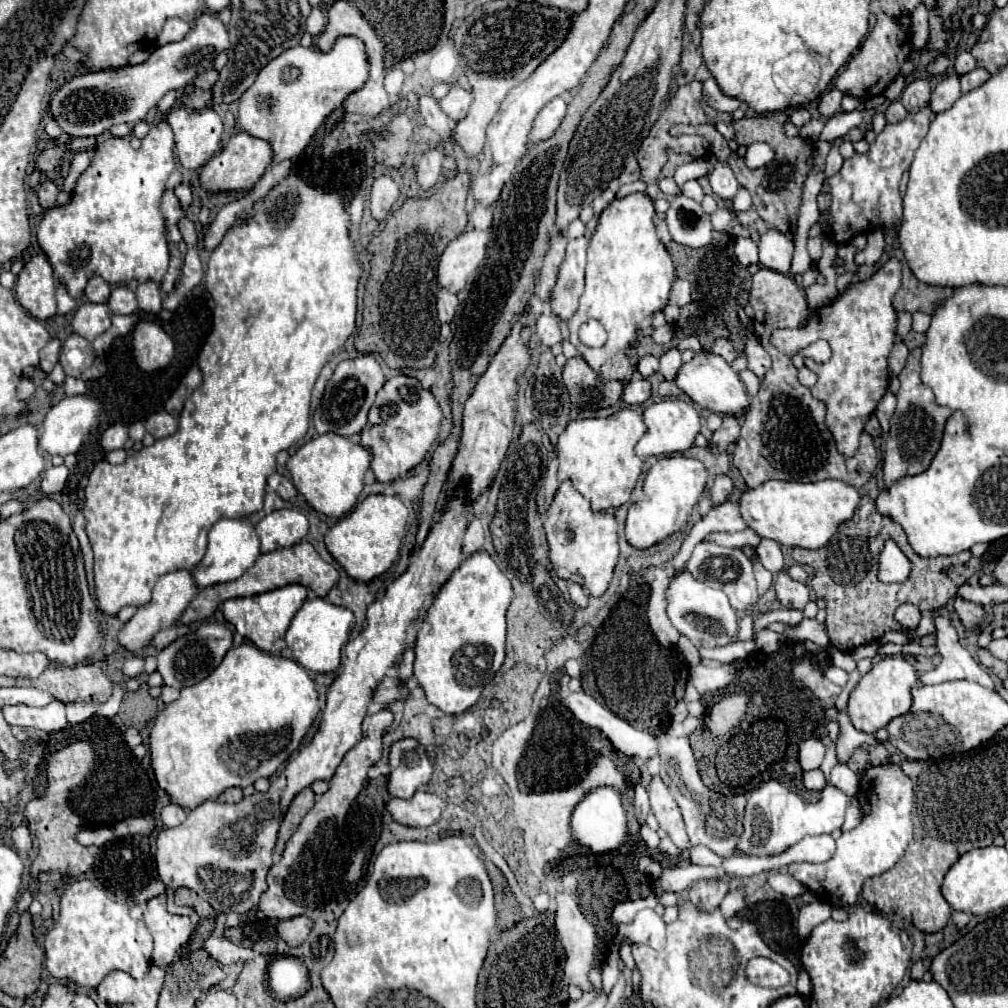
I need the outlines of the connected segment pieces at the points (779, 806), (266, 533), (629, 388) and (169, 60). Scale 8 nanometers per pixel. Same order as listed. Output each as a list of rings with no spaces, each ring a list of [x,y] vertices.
[[[770,779],[770,781],[764,781],[756,791],[752,791],[748,795],[748,803],[746,803],[746,809],[744,809],[744,833],[740,835],[740,843],[736,847],[736,851],[740,855],[748,855],[748,857],[768,857],[768,855],[780,855],[784,853],[788,847],[796,845],[802,837],[806,835],[824,835],[824,833],[832,833],[836,829],[842,827],[844,823],[844,811],[846,811],[846,805],[848,801],[854,799],[854,797],[848,797],[846,793],[838,791],[836,787],[832,785],[826,785],[822,789],[822,799],[816,801],[816,803],[806,803],[798,793],[792,793],[788,791],[782,783]]]
[[[278,509],[256,523],[260,551],[270,553],[282,547],[292,547],[308,533],[308,519],[296,509]]]
[[[632,379],[630,383],[624,385],[622,401],[626,405],[642,405],[650,397],[650,393],[652,393],[652,389],[646,379]]]
[[[204,13],[182,41],[154,49],[154,53],[140,65],[76,75],[52,97],[52,115],[70,137],[96,137],[108,131],[112,125],[138,123],[146,119],[146,115],[168,91],[182,89],[200,73],[212,69],[216,55],[228,47],[228,31],[224,29],[222,21],[212,13]]]

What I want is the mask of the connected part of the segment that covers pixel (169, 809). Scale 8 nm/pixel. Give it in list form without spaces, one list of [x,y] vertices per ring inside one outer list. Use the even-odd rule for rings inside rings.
[[[168,803],[164,809],[162,809],[162,821],[166,827],[176,827],[180,825],[184,819],[186,819],[186,809],[182,809],[180,805],[176,803]]]

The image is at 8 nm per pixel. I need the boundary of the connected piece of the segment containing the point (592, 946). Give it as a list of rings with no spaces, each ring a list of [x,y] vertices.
[[[560,895],[556,897],[556,931],[560,935],[562,947],[566,951],[566,965],[564,965],[564,981],[580,987],[582,991],[592,991],[592,983],[588,979],[590,969],[594,967],[594,953],[596,953],[596,929],[592,923],[586,921],[582,911],[578,909],[576,895]]]

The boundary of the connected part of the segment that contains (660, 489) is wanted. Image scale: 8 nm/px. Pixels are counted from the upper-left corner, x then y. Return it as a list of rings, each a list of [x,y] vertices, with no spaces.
[[[670,455],[656,461],[644,479],[644,499],[636,501],[628,509],[626,517],[626,539],[634,549],[648,549],[668,535],[680,531],[692,513],[694,503],[702,497],[706,487],[706,467],[698,459],[684,455]]]

